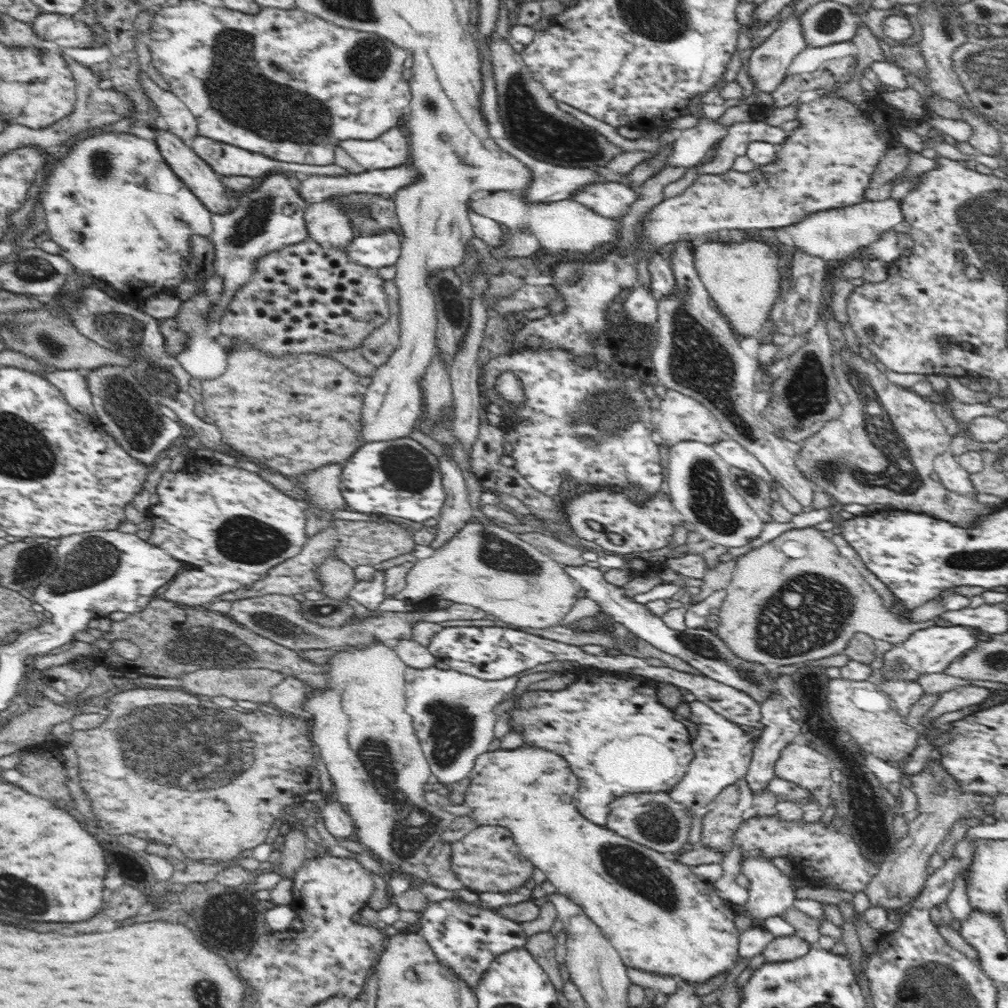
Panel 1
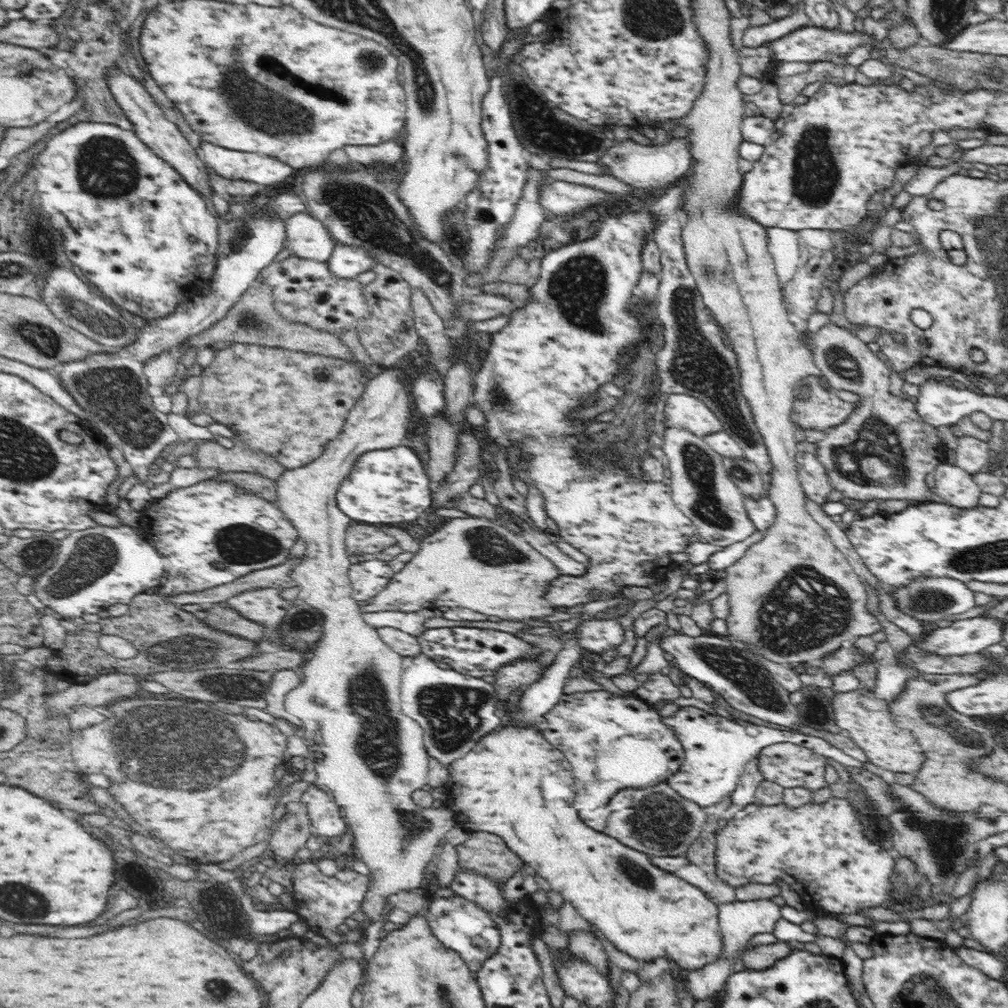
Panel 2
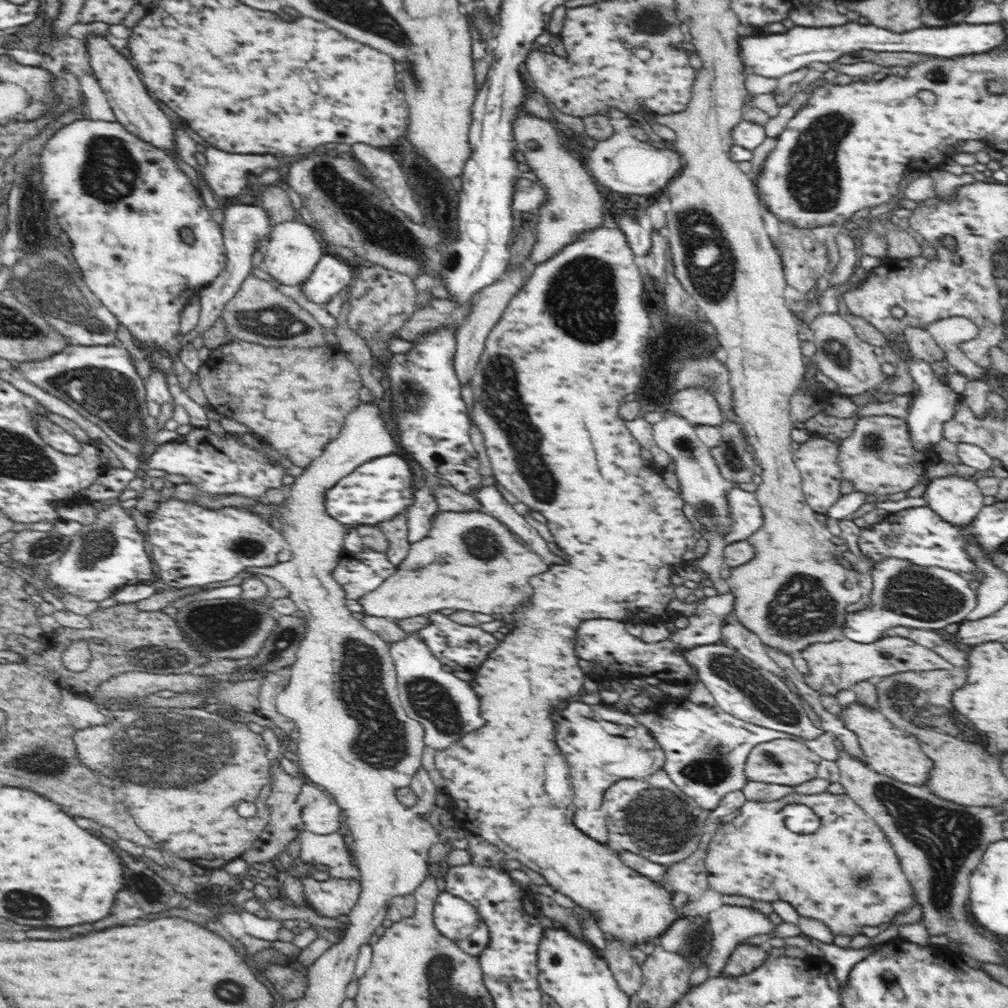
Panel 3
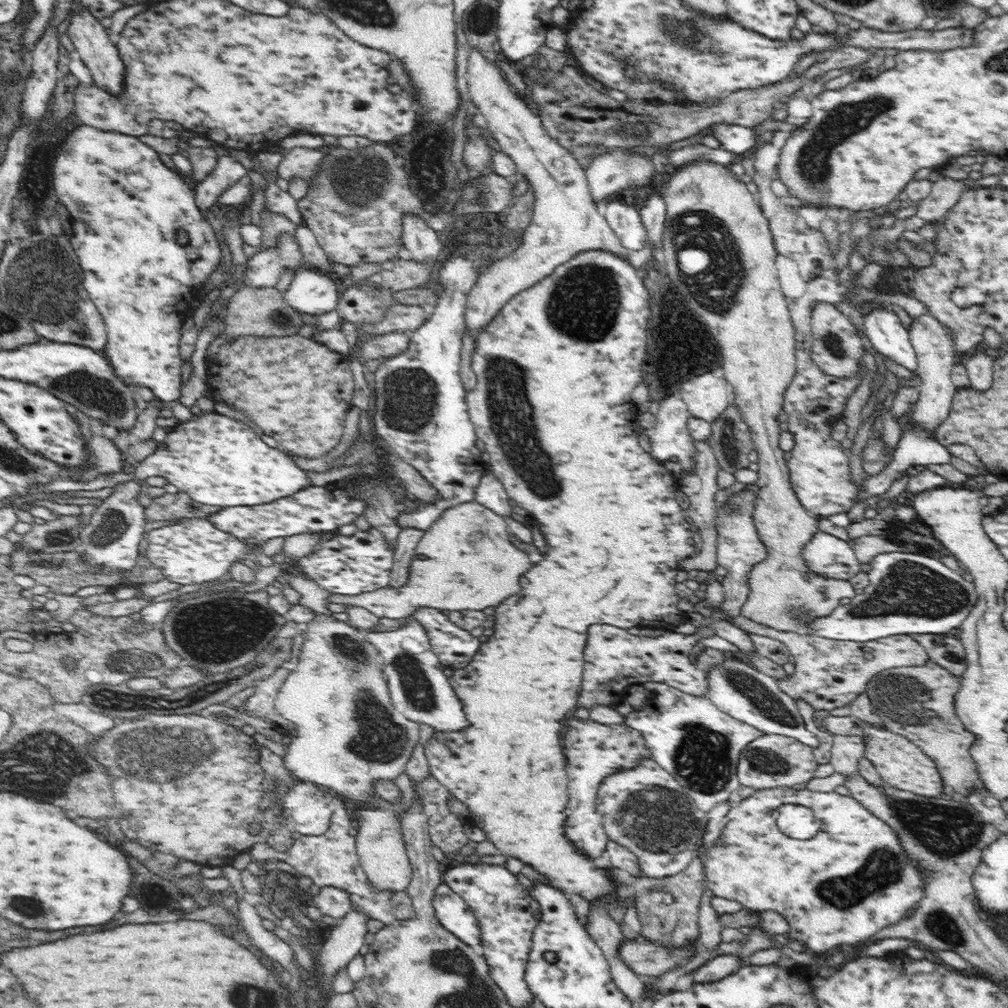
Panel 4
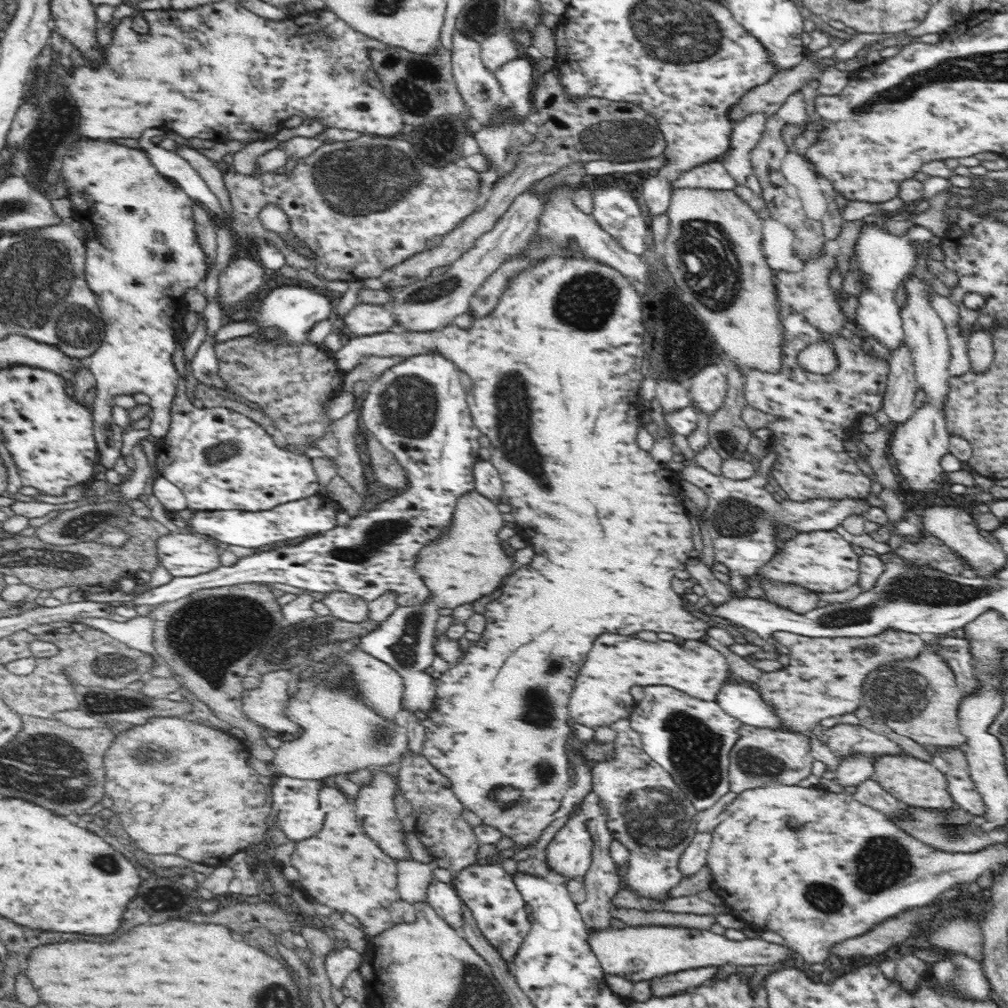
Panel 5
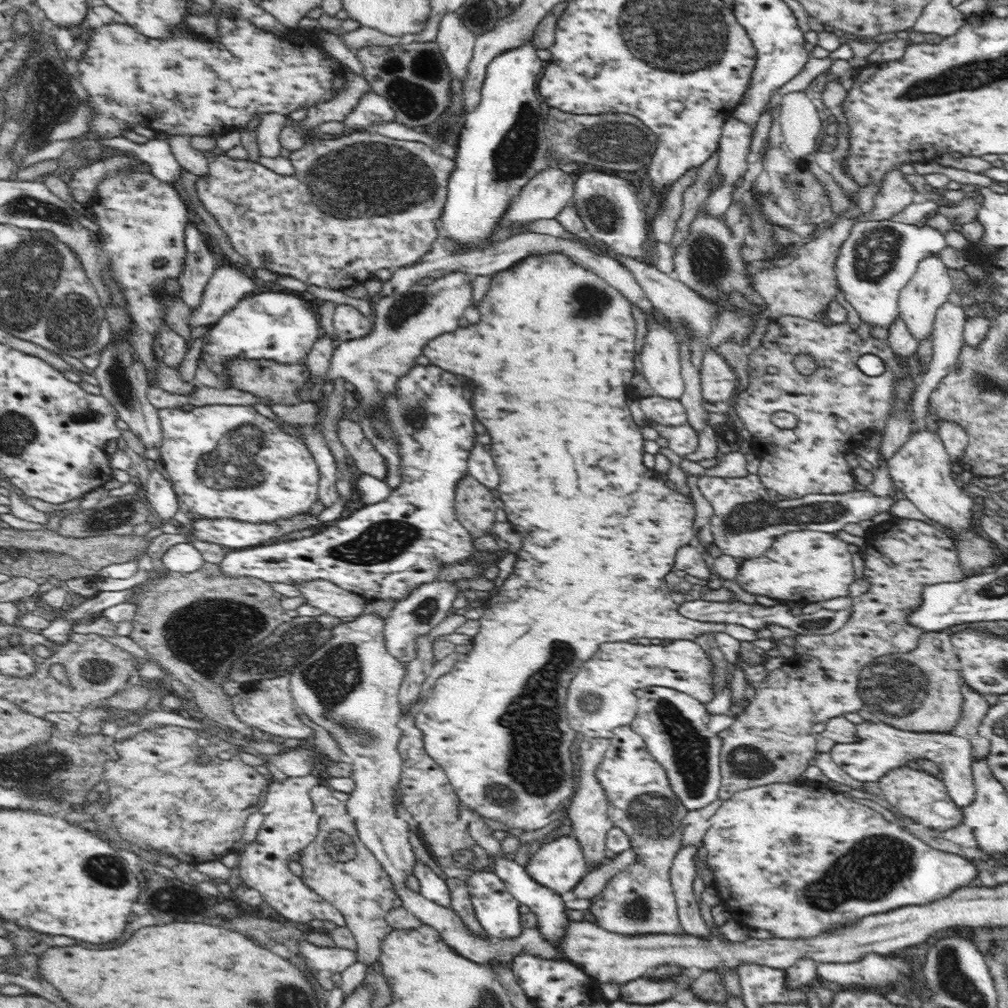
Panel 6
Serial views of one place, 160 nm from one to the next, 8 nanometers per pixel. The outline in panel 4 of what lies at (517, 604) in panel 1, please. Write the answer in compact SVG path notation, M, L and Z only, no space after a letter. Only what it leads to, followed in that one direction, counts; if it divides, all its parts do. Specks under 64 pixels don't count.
M475 500L447 508L442 513L442 516L424 533L415 548L413 559L410 561L409 577L406 584L398 588L390 586L377 588L372 592L365 592L356 596L330 594L328 602L339 605L351 604L352 606L360 606L379 618L392 618L392 620L413 617L418 608L435 608L439 611L483 611L484 608L498 606L510 594L518 594L522 590L520 588L520 576L534 566L530 562L528 554L516 554L518 550L514 550L514 554L476 554L476 552L472 552L472 550L486 552L484 548L492 546L494 542L498 542L498 546L502 546L502 544L504 546L512 546L510 540L508 540L506 527L508 526L502 516L482 506Z

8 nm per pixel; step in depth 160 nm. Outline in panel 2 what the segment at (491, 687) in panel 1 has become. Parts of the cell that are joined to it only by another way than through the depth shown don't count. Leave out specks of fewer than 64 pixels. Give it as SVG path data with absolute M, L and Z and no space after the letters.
M424 654L418 657L404 657L401 674L401 707L403 714L414 719L423 728L423 741L425 750L429 757L434 758L446 769L459 759L468 754L474 744L494 732L500 726L500 718L496 716L497 692L493 684L488 684L481 680L480 674L472 677L470 674L462 674L452 669L442 669L437 666L436 661L432 661Z

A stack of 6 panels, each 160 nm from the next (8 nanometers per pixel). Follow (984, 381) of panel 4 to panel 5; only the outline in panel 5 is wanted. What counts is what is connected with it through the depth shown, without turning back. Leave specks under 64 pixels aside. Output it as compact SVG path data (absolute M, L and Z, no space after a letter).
M976 326L969 331L967 353L971 370L976 374L988 371L994 360L993 336L990 332Z

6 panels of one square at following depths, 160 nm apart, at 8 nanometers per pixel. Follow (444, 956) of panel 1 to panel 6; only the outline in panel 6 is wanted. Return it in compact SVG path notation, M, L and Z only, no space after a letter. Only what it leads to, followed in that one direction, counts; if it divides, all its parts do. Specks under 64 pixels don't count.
M416 860L412 873L420 881L420 894L431 903L452 907L452 892L445 881L438 877L425 863Z

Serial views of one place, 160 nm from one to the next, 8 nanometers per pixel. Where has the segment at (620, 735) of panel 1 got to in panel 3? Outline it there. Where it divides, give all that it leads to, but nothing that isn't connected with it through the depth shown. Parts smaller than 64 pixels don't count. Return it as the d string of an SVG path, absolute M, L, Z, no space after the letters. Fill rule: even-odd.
M580 698L573 699L566 708L560 707L554 716L556 724L556 742L570 766L570 782L574 786L574 822L580 831L588 837L600 839L600 843L607 844L605 836L608 832L605 812L601 810L604 792L618 780L624 778L646 778L658 770L662 770L666 763L666 754L660 748L658 741L650 736L646 726L640 724L632 713L614 709L612 705L600 702L598 704L584 704ZM612 722L618 726L632 726L634 736L616 736L610 734L604 724Z

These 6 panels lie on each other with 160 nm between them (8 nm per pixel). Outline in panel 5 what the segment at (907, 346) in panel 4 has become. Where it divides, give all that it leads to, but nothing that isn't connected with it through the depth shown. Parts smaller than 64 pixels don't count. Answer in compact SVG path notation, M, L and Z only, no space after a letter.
M864 224L854 246L854 258L850 258L852 272L861 272L863 291L857 297L858 306L855 320L860 329L874 336L890 352L905 340L903 333L900 307L894 301L895 292L904 283L904 279L911 278L916 270L915 262L921 255L921 248L929 246L929 240L935 234L924 226L913 225L902 236L892 235L875 224Z

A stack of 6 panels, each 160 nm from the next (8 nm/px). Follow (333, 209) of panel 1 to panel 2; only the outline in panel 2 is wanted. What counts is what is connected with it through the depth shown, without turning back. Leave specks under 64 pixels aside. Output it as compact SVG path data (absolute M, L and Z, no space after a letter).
M309 212L294 214L285 220L284 225L286 225L286 242L278 259L294 255L326 261L338 243L330 234L328 227Z

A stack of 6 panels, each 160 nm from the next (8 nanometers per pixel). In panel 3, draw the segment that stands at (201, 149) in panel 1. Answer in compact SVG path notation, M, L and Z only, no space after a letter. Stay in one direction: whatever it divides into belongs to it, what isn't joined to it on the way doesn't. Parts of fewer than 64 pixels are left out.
M211 147L205 156L204 178L216 200L240 194L250 175L258 178L266 170L280 169L280 160L272 154L235 154Z

